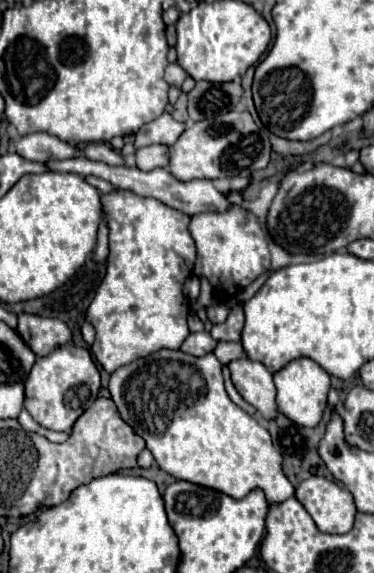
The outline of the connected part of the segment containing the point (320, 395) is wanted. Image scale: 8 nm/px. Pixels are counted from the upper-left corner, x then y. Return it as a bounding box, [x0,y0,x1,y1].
[274,358,330,428]

